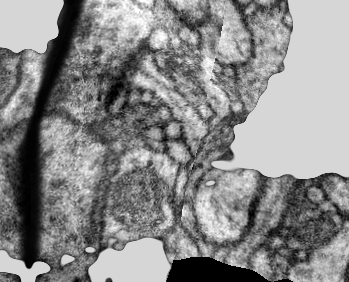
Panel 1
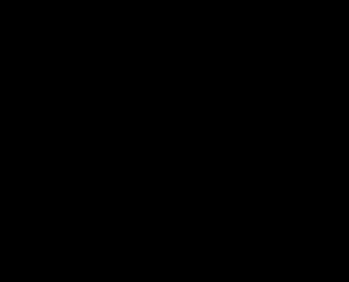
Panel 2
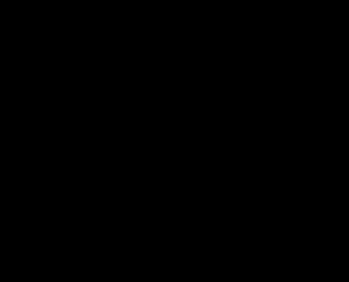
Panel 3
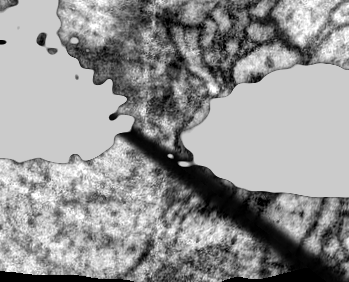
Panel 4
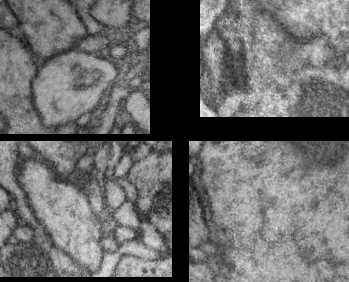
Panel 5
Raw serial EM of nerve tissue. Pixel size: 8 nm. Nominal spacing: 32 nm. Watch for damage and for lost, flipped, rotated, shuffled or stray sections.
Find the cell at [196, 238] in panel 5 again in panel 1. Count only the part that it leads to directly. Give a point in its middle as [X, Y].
[142, 207]

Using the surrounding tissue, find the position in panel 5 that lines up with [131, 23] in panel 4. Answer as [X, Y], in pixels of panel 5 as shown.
[265, 5]

